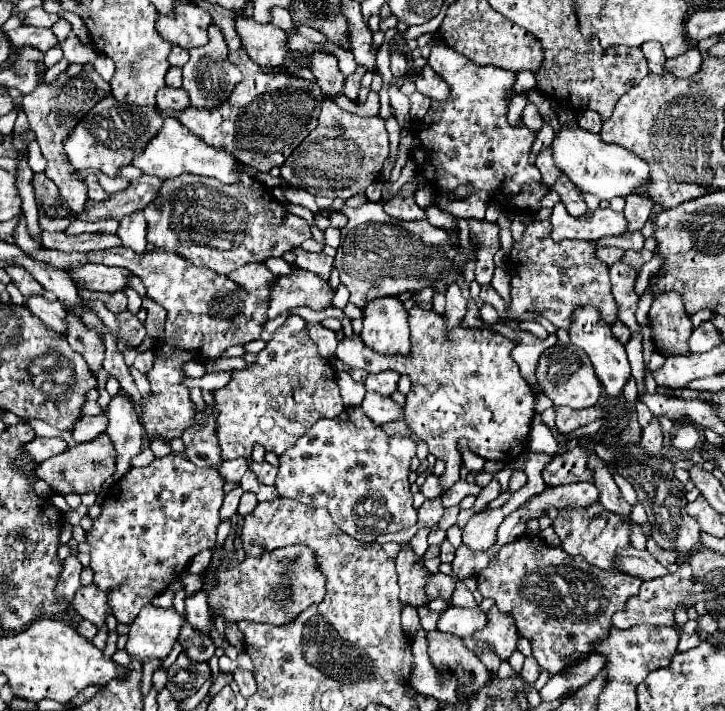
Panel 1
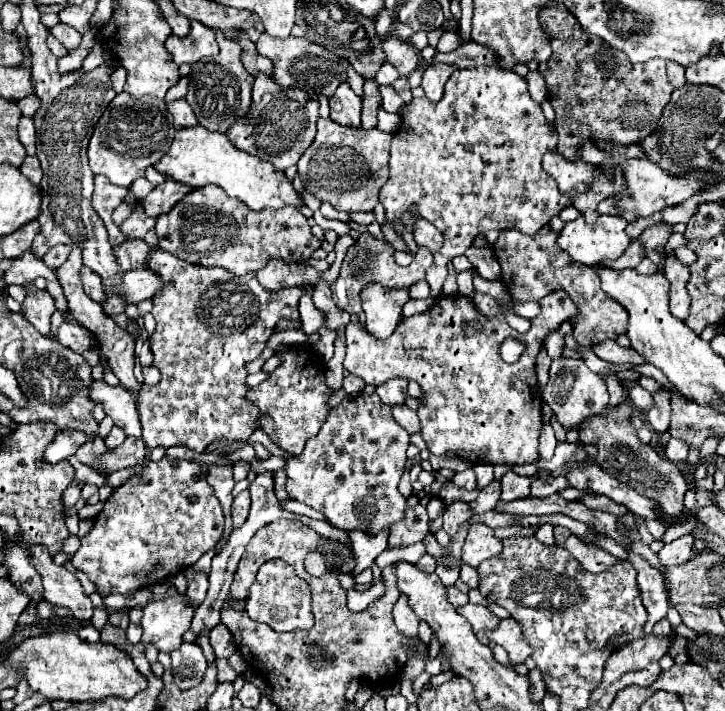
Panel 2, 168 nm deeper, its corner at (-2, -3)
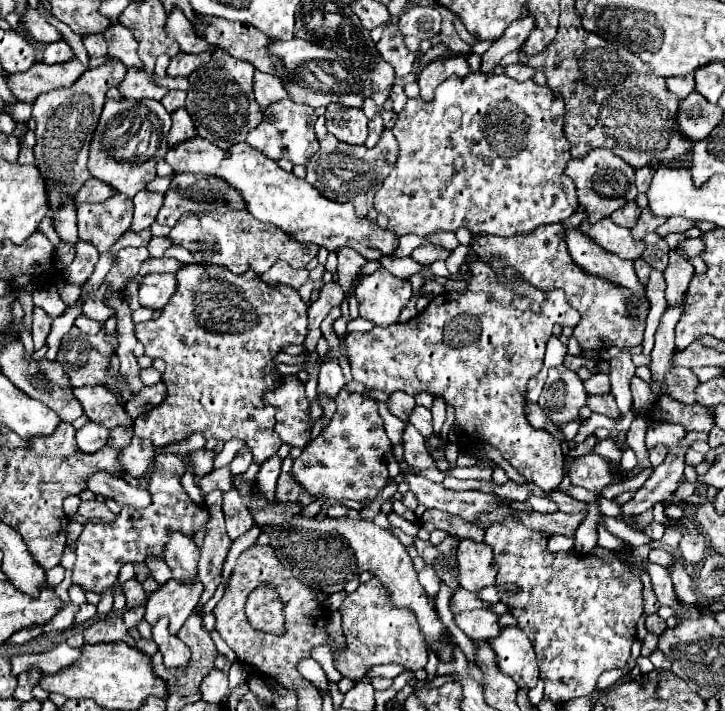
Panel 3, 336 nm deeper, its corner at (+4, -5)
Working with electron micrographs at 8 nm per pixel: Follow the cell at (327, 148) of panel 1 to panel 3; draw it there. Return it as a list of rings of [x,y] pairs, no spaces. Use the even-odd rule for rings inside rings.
[[[325,117],[317,119],[315,133],[321,149],[311,157],[305,179],[315,189],[319,189],[319,193],[325,195],[327,199],[333,199],[339,203],[353,203],[357,207],[357,213],[365,215],[373,207],[373,197],[381,187],[381,181],[391,173],[397,161],[397,139],[393,137],[391,131],[387,131],[387,135],[383,135],[379,141],[379,161],[365,161],[365,153],[369,149],[365,145],[349,145],[335,139],[325,127]]]

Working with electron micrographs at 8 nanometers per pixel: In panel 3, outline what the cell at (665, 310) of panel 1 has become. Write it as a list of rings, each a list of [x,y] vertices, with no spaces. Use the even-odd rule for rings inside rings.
[[[671,233],[665,239],[671,245],[669,267],[665,269],[665,281],[667,281],[665,295],[667,295],[667,301],[673,305],[683,299],[683,295],[689,287],[689,281],[693,277],[693,265],[689,263],[689,257],[685,257],[677,251],[677,245],[687,239],[683,233]]]

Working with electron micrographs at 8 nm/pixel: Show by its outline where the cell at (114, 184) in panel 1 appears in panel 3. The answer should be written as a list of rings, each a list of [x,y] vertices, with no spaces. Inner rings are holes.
[[[171,173],[169,177],[155,177],[149,185],[147,185],[147,189],[151,189],[151,191],[157,191],[157,193],[165,193],[167,189],[169,189],[169,183],[171,183],[171,179],[175,177],[175,173]]]

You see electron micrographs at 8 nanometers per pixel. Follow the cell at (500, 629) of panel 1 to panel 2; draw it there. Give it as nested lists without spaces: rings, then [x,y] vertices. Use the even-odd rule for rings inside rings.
[[[501,619],[499,627],[493,631],[487,631],[487,637],[491,643],[501,645],[509,655],[511,655],[511,665],[519,665],[523,663],[531,653],[531,645],[523,639],[521,627],[515,619]]]

